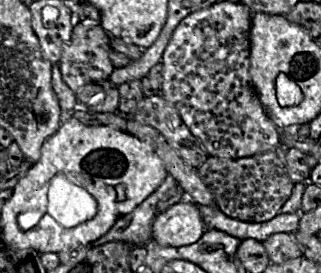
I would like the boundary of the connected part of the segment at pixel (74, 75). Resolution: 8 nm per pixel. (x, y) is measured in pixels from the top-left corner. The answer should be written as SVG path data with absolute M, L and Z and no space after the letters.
M93 20L76 22L71 39L64 46L58 63L63 81L76 93L89 82L108 79L115 68L109 58L111 49L110 35L102 28L100 22Z

